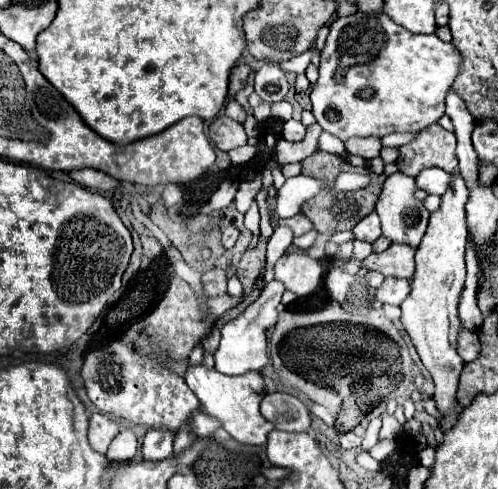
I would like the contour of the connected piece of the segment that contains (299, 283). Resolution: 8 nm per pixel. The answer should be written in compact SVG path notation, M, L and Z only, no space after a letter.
M296 252L296 254L290 254L290 256L282 256L276 266L274 266L274 280L280 280L284 284L286 290L292 290L296 296L308 296L312 294L320 280L322 280L322 264L314 258L310 258L306 252Z

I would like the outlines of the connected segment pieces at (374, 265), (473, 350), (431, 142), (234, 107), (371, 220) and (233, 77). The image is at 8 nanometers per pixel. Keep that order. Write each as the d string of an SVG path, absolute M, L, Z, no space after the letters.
M390 244L388 250L380 254L370 254L362 260L360 268L378 270L384 276L396 278L412 278L414 276L414 248L408 244Z
M462 330L460 338L458 338L458 354L462 356L464 362L472 362L474 358L478 358L480 352L480 340L476 332L470 330Z
M440 124L424 128L410 144L400 146L398 152L400 156L396 166L408 176L418 176L426 168L442 168L452 174L458 166L456 136L454 132L444 130Z
M230 100L228 106L226 106L226 116L230 116L230 118L234 118L236 122L244 124L246 118L248 118L248 112L246 112L246 110L236 102L236 100Z
M372 212L368 214L364 220L360 220L354 228L352 228L356 240L364 240L364 242L376 242L382 234L380 234L380 220L378 214Z
M236 64L230 72L230 94L236 94L240 88L244 88L246 80L250 74L250 66L246 64Z

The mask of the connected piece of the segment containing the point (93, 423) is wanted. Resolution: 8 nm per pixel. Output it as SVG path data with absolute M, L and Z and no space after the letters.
M92 414L90 416L90 430L88 430L88 442L90 446L100 452L106 454L110 442L114 440L114 436L120 432L120 426L116 424L114 418L106 416L106 414Z

